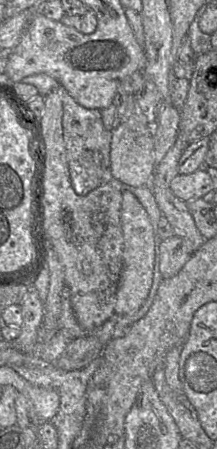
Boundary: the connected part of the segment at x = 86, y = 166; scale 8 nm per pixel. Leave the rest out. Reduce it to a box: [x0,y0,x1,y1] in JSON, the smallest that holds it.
[20,73,163,327]

